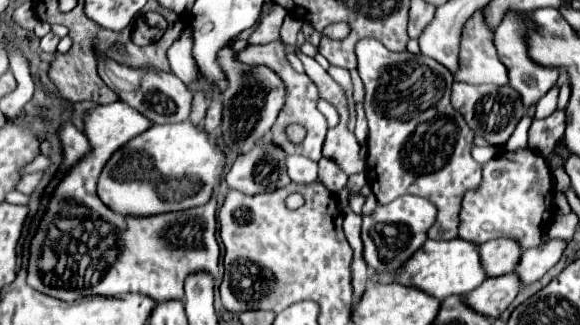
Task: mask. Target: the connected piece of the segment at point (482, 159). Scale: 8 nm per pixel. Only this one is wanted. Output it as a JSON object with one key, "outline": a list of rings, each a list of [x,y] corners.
{"outline":[[[473,147],[473,159],[477,163],[487,163],[495,157],[495,147]]]}

